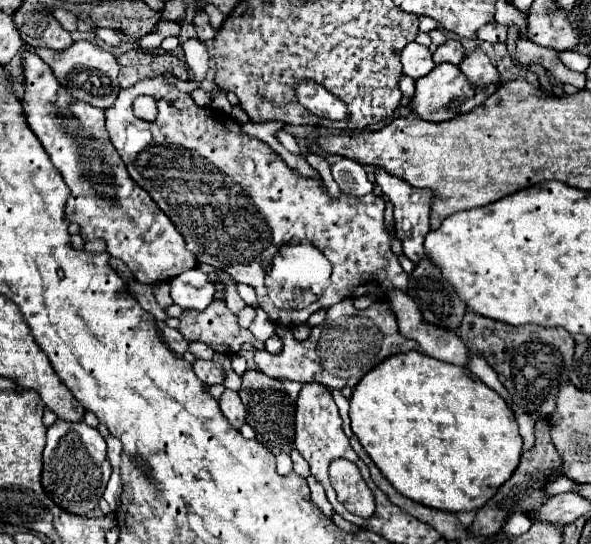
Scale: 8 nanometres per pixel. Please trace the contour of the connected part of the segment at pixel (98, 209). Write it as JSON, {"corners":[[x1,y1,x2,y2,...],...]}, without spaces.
{"corners":[[24,53,24,77,26,93,22,101,26,121,30,121,32,131,72,191,66,201,66,217,80,225,84,241,106,239,108,253,122,259,140,283,168,281,186,269,194,269,198,261,186,251,174,223,170,223,170,219,158,211,152,197,130,179,122,157,110,143,110,135,104,127,104,111,74,101,64,87,54,85,56,79,50,67,34,53]]}

